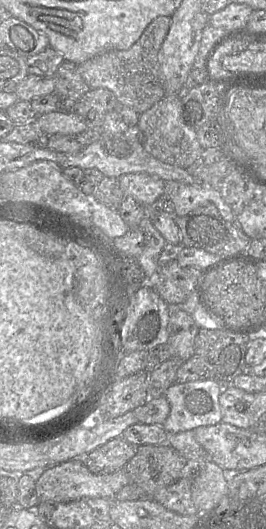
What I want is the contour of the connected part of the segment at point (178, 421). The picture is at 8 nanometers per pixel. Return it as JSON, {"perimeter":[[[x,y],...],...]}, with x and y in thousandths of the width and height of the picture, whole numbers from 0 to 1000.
{"perimeter":[[[808,716],[650,724],[624,739],[639,777],[609,802],[632,820],[831,798],[823,749],[838,728]]]}

